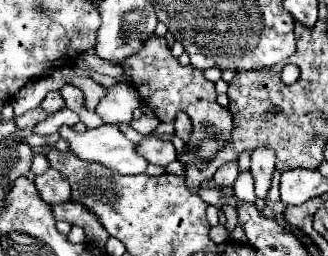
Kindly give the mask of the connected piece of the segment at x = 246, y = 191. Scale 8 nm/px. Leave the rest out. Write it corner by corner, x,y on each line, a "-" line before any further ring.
246,172
246,174
238,174
238,180
234,182
234,192
240,200
250,200
256,202
256,194
254,194
254,182
252,182
252,174

